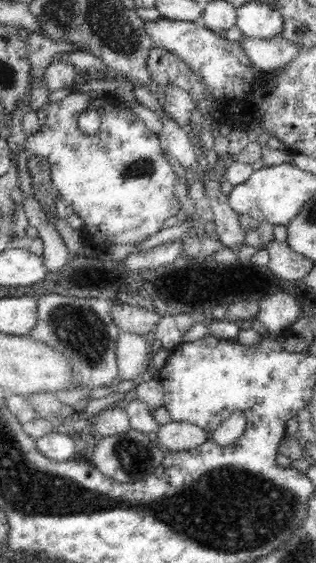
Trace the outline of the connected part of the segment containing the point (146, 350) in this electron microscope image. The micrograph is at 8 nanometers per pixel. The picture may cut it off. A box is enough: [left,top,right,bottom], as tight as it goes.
[116,332,151,380]

